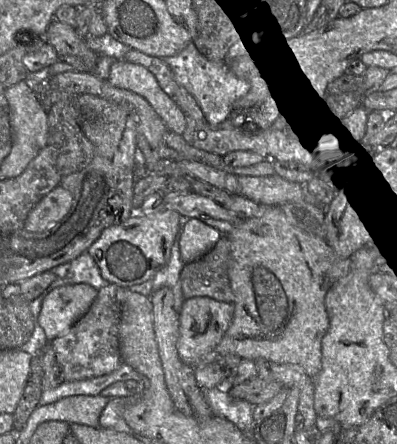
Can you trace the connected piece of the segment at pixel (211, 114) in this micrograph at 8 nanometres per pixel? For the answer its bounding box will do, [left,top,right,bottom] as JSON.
[162,42,252,126]

